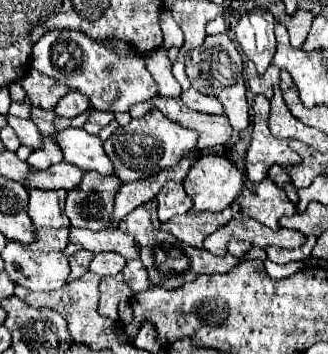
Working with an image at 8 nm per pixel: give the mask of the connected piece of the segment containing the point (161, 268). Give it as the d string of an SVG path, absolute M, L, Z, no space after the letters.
M155 199L149 201L147 205L141 205L139 209L131 211L119 223L121 231L127 231L135 237L135 243L139 245L139 259L143 261L153 287L177 289L203 273L229 273L235 267L235 263L239 261L237 257L233 257L229 253L223 257L217 257L205 249L191 249L189 245L183 245L179 239L171 237L171 233L163 233L159 229L159 225L161 223L157 219L157 201Z

